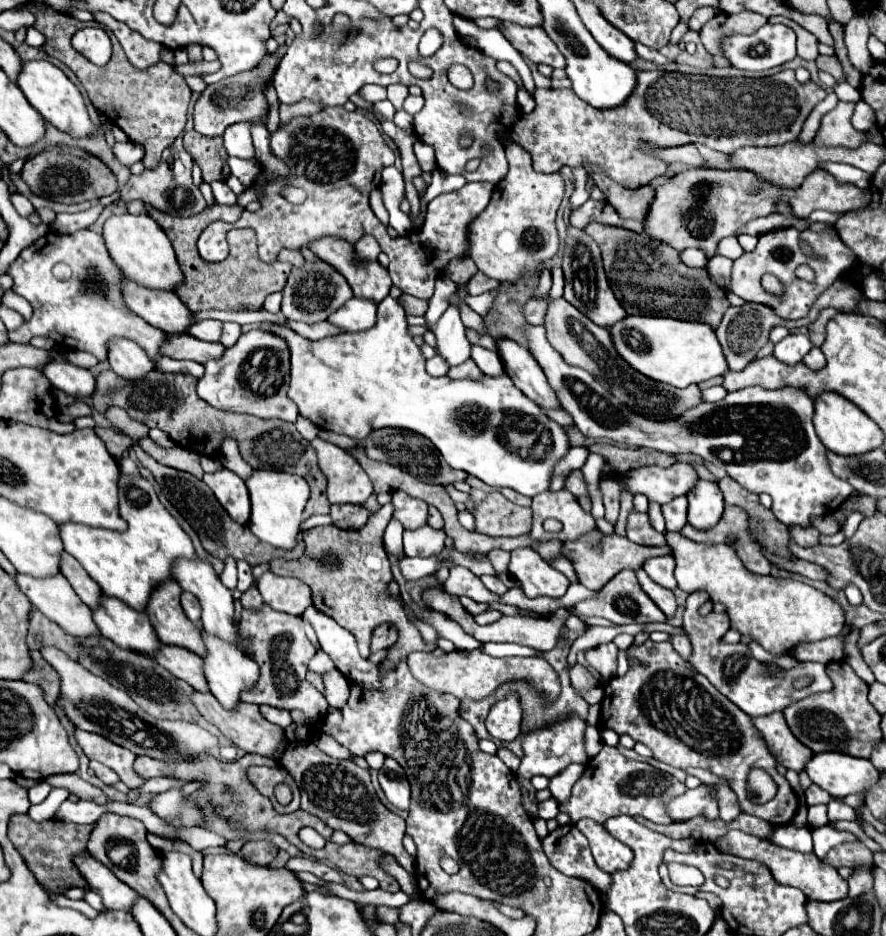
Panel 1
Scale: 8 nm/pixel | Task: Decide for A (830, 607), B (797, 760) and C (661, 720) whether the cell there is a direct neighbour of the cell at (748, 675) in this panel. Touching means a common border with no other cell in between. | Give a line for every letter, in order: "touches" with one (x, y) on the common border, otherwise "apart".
A: touches (701, 590)
B: touches (766, 714)
C: touches (717, 689)

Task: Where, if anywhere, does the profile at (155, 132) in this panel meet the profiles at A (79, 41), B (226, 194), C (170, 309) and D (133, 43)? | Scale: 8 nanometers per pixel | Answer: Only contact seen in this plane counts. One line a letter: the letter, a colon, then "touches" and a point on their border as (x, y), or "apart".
A: touches (85, 55)
B: apart
C: apart
D: touches (129, 60)

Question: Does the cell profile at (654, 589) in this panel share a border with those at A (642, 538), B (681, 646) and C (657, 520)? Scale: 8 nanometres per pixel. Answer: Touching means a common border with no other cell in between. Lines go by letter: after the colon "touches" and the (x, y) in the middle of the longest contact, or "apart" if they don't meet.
A: apart
B: apart
C: apart

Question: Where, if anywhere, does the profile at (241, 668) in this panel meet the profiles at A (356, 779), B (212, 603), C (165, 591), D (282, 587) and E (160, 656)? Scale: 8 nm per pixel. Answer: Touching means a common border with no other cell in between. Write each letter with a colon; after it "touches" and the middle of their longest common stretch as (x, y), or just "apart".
A: apart
B: touches (219, 636)
C: touches (203, 642)
D: apart
E: touches (203, 674)

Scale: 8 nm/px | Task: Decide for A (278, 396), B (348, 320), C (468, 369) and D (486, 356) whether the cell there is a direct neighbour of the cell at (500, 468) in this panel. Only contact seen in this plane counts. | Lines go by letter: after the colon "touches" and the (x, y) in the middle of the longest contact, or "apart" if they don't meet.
A: touches (289, 364)
B: touches (366, 328)
C: touches (464, 378)
D: touches (493, 376)

